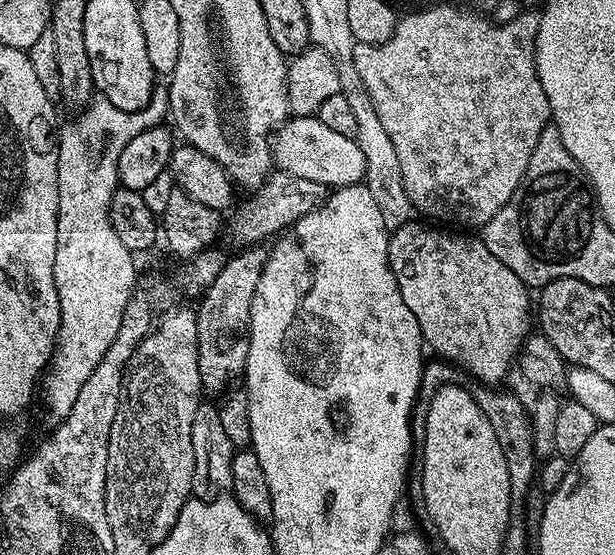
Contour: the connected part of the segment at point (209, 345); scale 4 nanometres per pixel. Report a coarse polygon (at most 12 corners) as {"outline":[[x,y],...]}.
{"outline":[[265,245],[223,261],[196,306],[203,391],[246,373]]}

